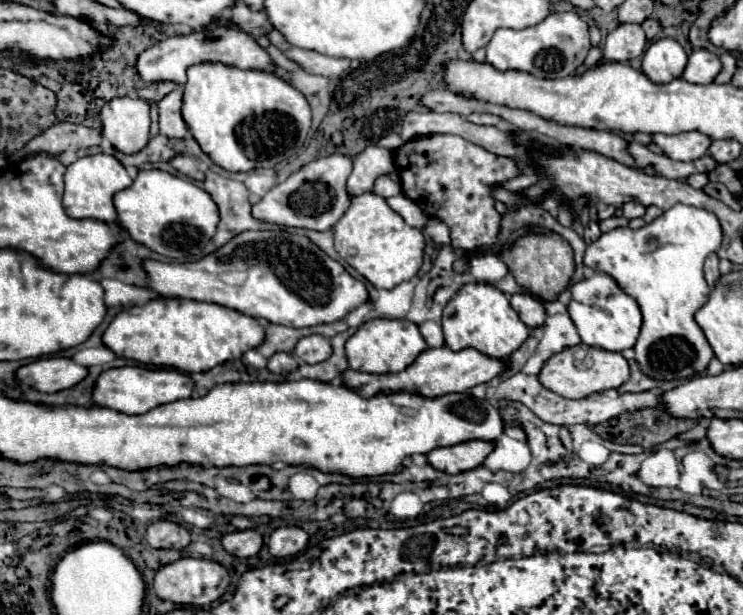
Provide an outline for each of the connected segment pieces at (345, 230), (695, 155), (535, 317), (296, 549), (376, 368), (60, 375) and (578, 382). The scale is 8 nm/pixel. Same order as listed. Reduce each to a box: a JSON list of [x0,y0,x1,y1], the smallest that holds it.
[[334,193,426,289],[652,131,712,161],[510,293,546,329],[268,527,308,557],[346,319,426,375],[16,357,88,393],[538,343,630,399]]

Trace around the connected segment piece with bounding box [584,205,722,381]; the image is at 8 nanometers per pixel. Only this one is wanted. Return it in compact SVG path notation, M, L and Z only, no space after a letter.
M674 205L672 209L666 209L658 219L646 223L636 231L630 227L618 227L610 233L602 233L592 245L588 245L584 265L592 267L596 273L610 275L618 283L618 287L626 291L630 297L634 297L636 303L640 305L644 319L634 351L638 365L652 379L664 379L664 381L690 379L706 371L710 359L714 357L714 351L706 341L706 335L694 321L694 313L708 301L710 289L702 269L708 253L716 251L720 243L722 243L722 227L714 213L690 205Z

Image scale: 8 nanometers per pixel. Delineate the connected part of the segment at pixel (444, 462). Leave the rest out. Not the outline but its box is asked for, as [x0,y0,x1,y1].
[426,441,494,475]

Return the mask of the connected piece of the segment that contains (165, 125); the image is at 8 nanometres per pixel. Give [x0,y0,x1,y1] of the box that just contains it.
[158,89,188,139]

